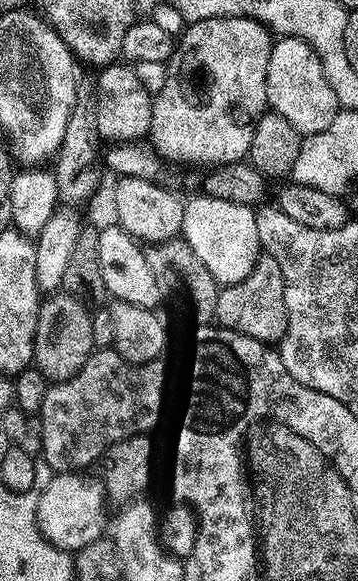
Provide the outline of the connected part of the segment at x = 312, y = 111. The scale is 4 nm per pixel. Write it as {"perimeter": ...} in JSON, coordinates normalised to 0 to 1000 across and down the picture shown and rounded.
{"perimeter":[[[785,64],[763,76],[754,108],[743,115],[743,170],[749,188],[788,198],[788,205],[799,205],[799,212],[810,212],[810,219],[821,219],[849,236],[877,232],[888,225],[911,225],[911,219],[933,212],[933,198],[953,189],[933,155],[922,143],[911,143],[911,129],[888,95],[852,71],[830,64]]]}

